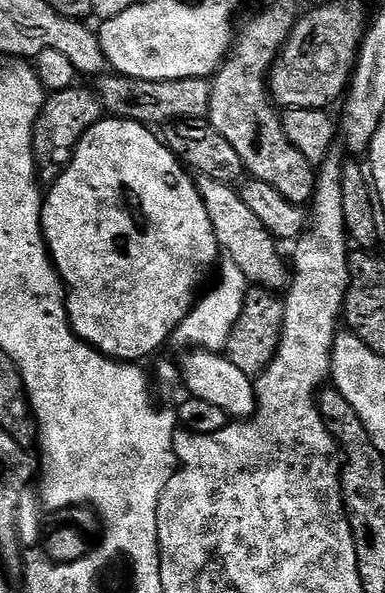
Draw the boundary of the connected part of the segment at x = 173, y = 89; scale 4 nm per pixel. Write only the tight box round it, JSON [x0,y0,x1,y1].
[95,74,211,126]

